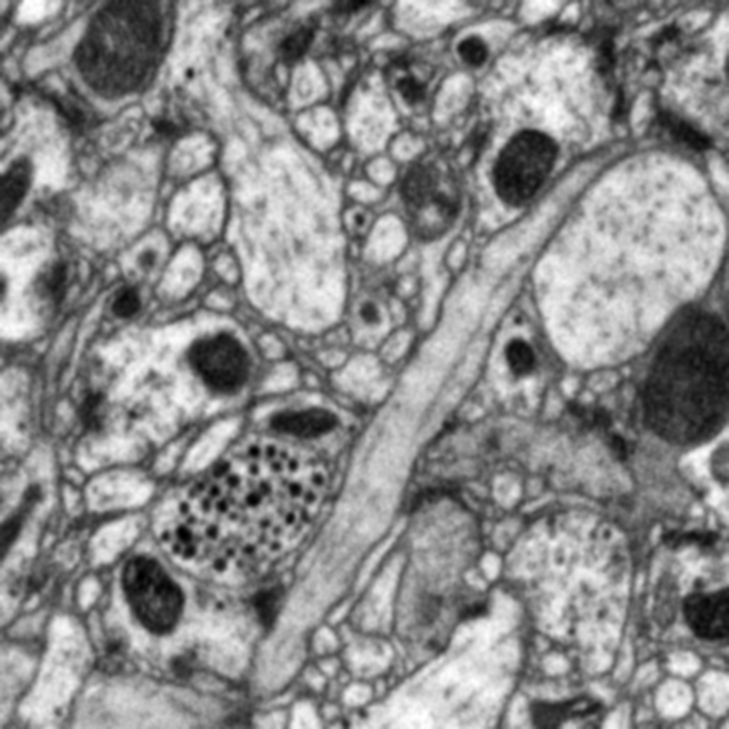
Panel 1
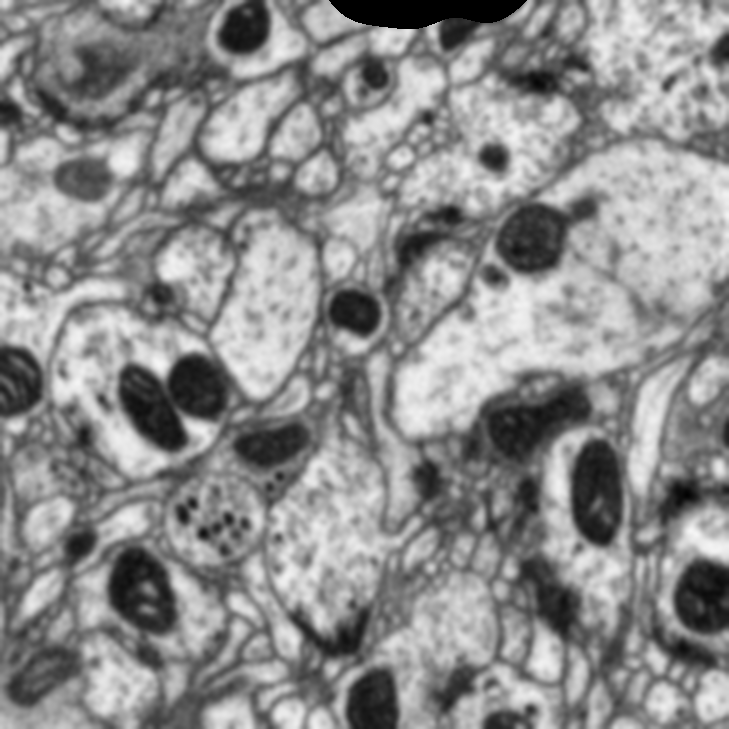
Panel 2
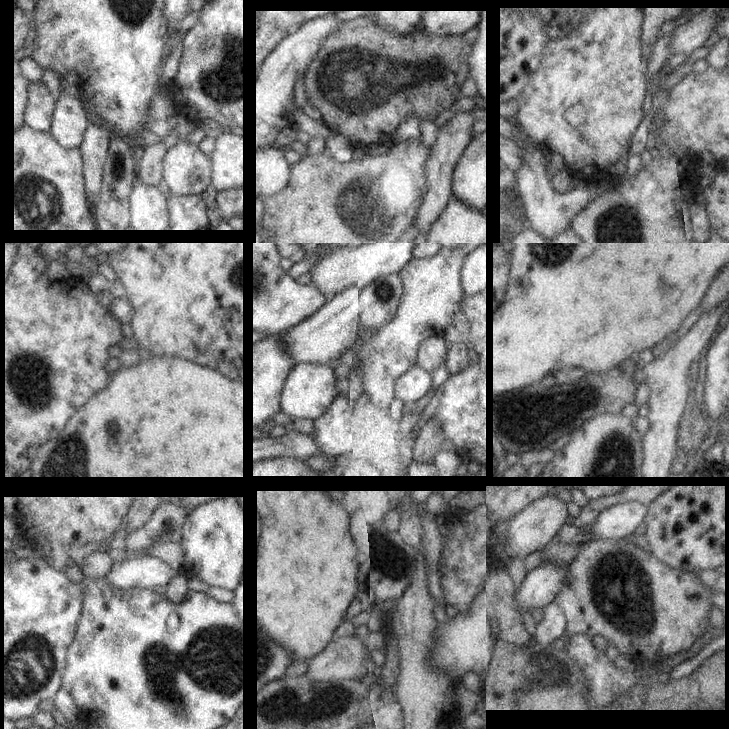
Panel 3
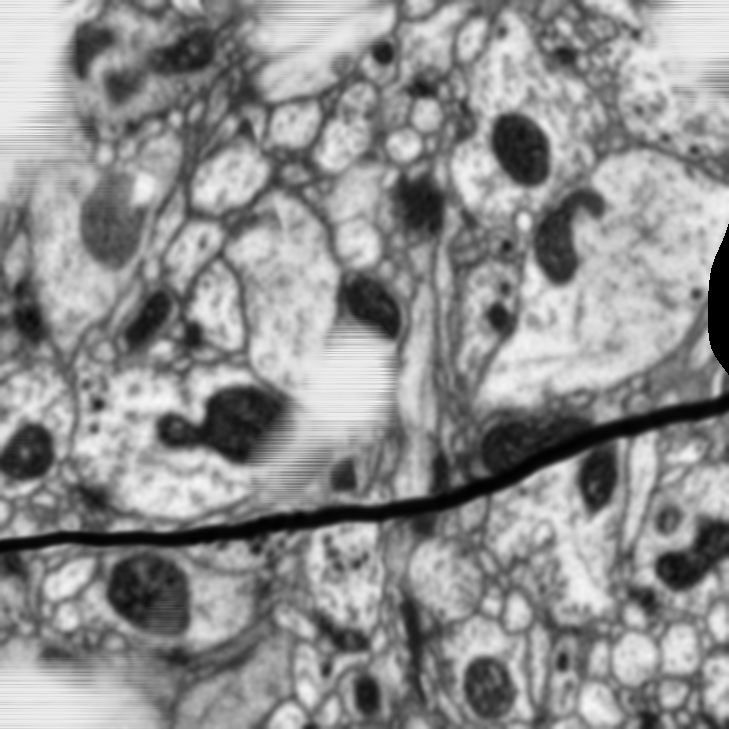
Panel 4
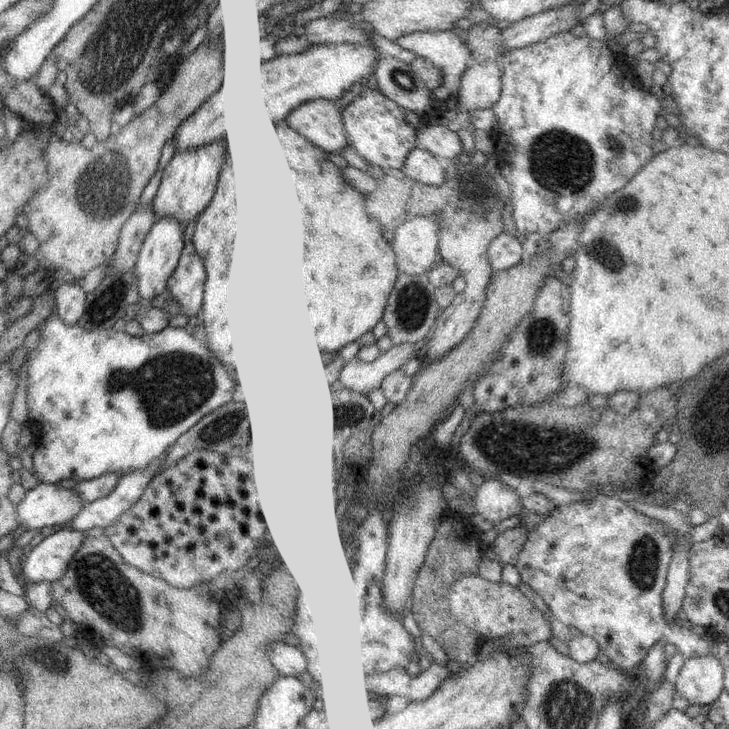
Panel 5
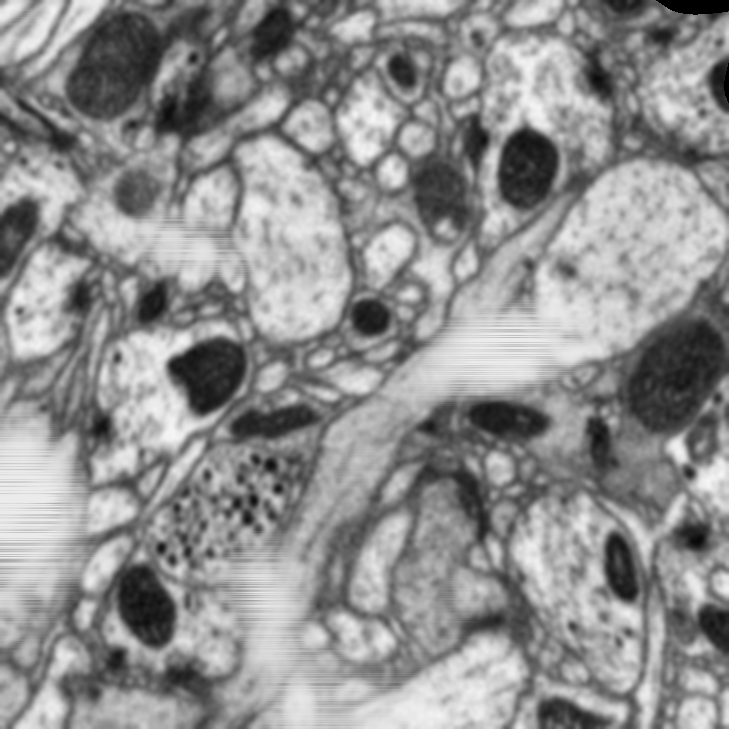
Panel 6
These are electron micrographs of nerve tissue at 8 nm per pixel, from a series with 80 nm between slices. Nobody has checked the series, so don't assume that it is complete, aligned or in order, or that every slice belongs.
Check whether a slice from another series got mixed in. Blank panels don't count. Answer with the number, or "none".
none

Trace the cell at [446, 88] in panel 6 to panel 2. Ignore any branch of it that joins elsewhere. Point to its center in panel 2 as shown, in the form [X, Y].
[466, 68]

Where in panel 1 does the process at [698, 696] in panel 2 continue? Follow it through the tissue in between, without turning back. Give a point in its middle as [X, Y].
[716, 690]

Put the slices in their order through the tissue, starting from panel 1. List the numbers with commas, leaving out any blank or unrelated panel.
1, 6, 5, 4, 3, 2

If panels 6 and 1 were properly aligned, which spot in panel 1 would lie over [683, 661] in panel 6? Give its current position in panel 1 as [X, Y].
[659, 642]

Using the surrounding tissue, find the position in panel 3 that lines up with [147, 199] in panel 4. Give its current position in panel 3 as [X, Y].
[405, 194]

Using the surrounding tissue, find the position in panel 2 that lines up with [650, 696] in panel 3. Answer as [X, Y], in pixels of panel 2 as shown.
[175, 697]

